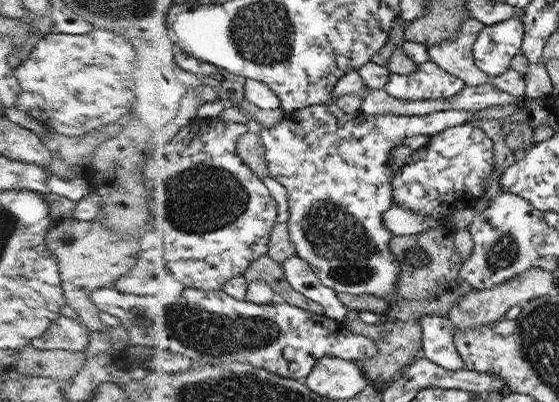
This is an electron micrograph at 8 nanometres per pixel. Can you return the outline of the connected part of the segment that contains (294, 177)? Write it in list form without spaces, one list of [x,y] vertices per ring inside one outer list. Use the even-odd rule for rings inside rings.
[[[327,103],[315,105],[286,114],[283,121],[261,132],[267,147],[267,161],[271,177],[280,181],[290,191],[291,217],[288,223],[298,255],[308,261],[325,285],[335,288],[339,293],[358,296],[377,296],[393,300],[392,306],[399,301],[400,281],[402,281],[403,262],[393,253],[392,239],[396,236],[387,229],[384,215],[395,204],[394,169],[391,155],[395,147],[403,145],[405,137],[413,135],[432,136],[456,125],[475,124],[478,119],[502,120],[508,115],[520,112],[523,105],[509,105],[484,110],[437,111],[429,115],[403,115],[381,113],[355,115],[346,113],[340,105]]]

